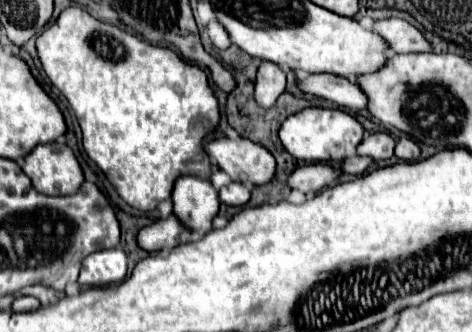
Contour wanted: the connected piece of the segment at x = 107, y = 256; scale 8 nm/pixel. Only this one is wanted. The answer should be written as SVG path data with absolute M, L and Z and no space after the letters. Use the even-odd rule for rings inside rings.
M120 248L98 250L84 258L78 284L80 286L108 286L126 278L126 254Z

